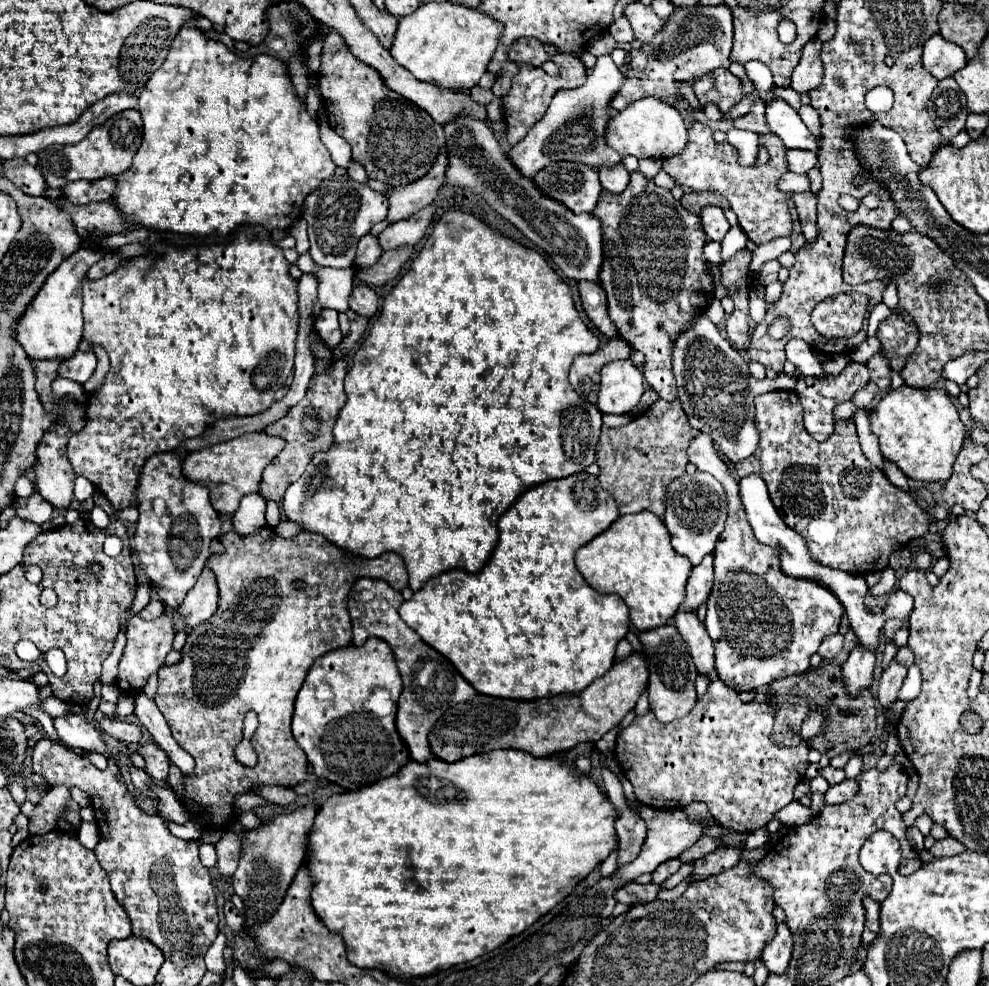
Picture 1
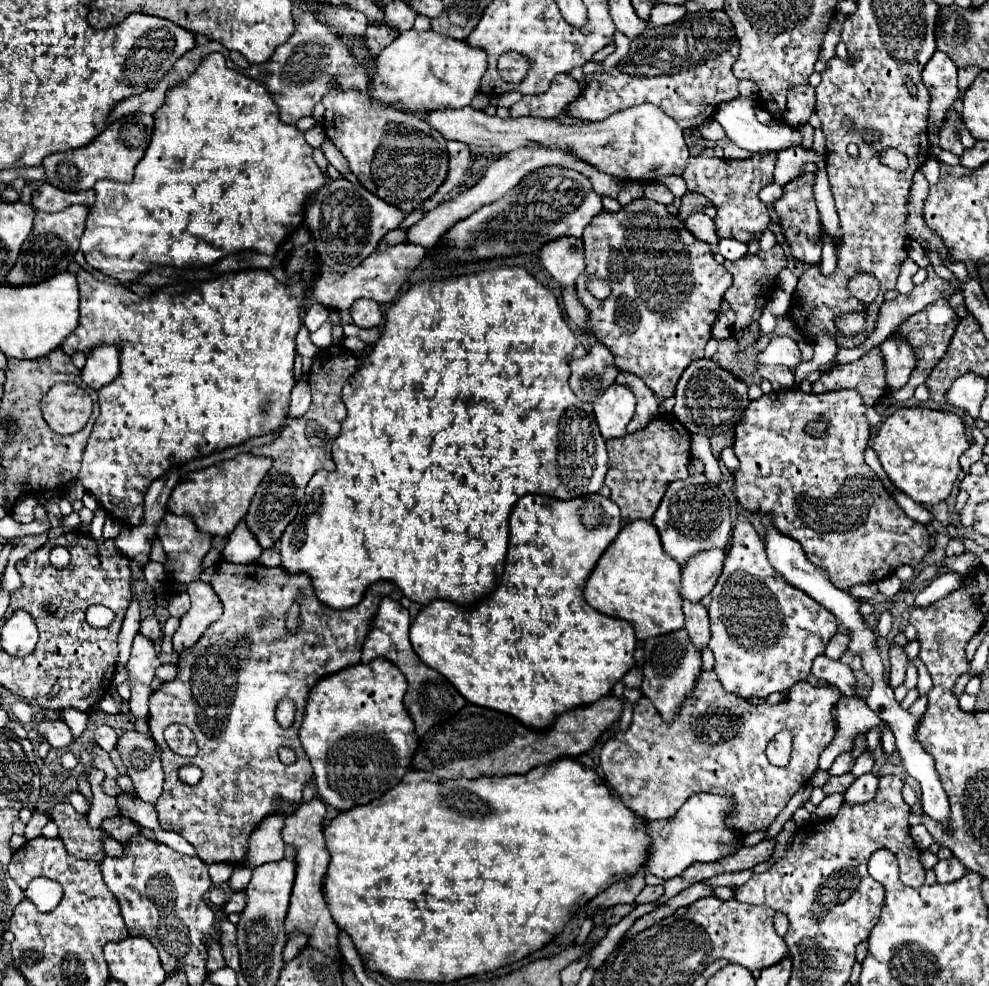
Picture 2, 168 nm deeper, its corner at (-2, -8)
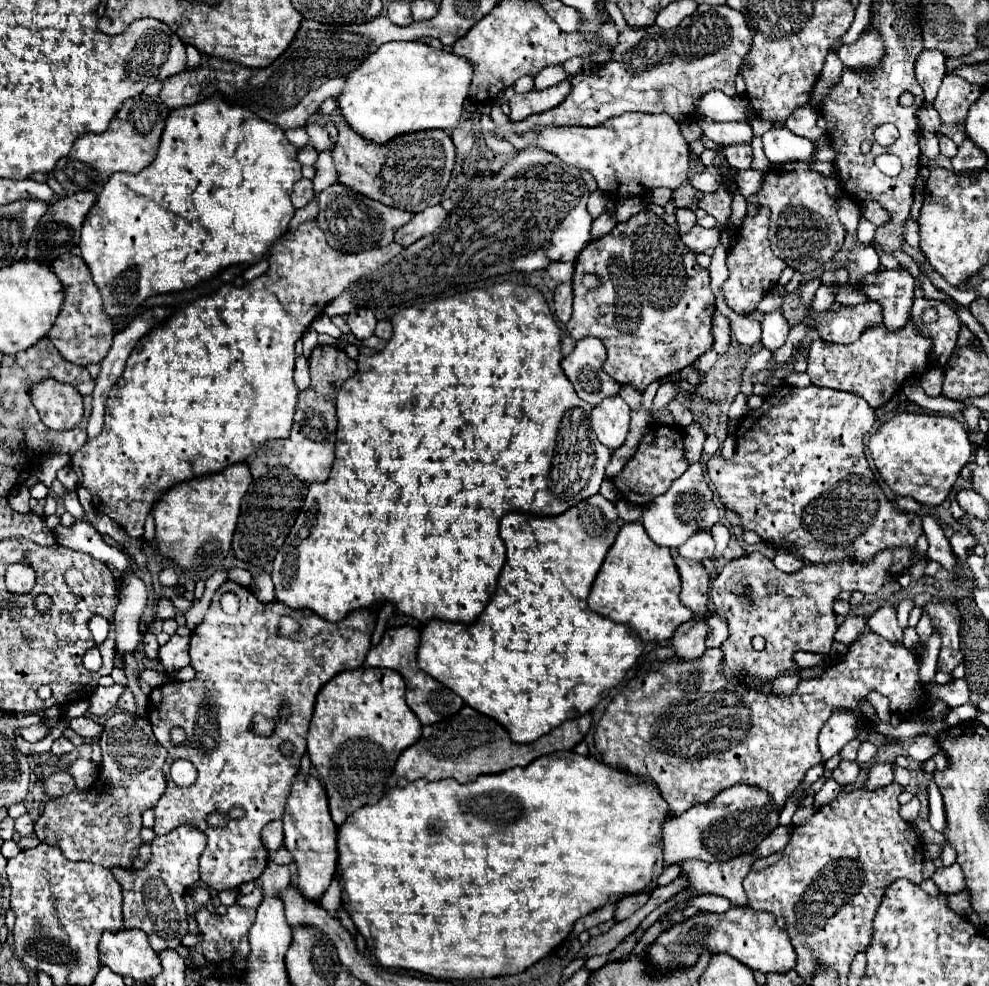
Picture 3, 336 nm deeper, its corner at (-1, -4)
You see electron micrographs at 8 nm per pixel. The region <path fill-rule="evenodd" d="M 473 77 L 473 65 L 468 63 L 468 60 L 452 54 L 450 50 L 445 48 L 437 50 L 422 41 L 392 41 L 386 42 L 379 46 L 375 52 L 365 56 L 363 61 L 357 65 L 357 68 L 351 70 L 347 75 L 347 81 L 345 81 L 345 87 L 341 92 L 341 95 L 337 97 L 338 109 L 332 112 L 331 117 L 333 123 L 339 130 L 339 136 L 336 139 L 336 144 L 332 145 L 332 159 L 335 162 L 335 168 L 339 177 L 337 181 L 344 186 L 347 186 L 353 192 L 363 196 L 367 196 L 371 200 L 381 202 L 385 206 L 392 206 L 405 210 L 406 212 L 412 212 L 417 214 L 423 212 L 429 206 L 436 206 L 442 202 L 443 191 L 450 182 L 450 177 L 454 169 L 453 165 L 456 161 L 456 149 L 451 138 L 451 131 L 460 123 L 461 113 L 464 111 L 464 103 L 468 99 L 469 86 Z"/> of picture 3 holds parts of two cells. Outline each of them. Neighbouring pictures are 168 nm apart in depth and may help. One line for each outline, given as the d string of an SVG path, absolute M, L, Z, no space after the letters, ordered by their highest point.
M422 41L386 42L365 56L347 75L345 87L337 97L339 113L350 128L367 143L375 145L388 144L395 137L424 130L439 129L451 133L460 123L472 77L473 65L450 50L437 50Z
M339 109L330 115L339 130L336 144L331 149L340 184L385 206L412 214L442 202L441 196L450 182L457 155L450 133L439 129L424 130L395 137L388 144L375 145L367 143L367 140L350 128L343 121Z

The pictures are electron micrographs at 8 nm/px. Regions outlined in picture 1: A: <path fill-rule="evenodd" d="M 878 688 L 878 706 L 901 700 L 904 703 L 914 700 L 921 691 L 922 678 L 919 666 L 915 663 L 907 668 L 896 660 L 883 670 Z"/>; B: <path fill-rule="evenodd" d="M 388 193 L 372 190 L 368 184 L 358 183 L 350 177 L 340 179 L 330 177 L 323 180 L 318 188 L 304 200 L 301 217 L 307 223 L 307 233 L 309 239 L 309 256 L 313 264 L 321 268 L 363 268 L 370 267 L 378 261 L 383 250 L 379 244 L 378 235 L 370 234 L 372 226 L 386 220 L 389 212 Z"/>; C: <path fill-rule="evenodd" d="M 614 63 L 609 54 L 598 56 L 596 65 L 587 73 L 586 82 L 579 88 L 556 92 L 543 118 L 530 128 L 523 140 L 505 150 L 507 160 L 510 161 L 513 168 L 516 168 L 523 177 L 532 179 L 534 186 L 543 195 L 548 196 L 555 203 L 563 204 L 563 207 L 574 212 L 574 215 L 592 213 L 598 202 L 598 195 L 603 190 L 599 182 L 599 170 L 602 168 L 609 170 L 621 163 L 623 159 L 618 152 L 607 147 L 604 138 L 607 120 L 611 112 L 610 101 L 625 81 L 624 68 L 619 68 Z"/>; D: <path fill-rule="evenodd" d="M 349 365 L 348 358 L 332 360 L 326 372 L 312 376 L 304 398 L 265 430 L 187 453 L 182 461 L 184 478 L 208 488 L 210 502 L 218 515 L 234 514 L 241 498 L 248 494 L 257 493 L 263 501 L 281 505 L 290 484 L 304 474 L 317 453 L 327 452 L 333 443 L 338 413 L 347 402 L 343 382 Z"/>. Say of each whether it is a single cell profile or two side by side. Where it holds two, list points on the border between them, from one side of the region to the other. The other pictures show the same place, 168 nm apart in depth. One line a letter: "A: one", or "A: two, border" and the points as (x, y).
A: two, border (908, 668), (897, 690), (897, 698)
B: two, border (369, 233), (366, 233), (357, 242), (352, 265), (354, 267)
C: two, border (598, 171), (579, 162), (561, 160), (548, 163), (532, 178)
D: two, border (263, 430), (271, 436), (281, 437), (285, 444), (262, 470), (258, 481), (257, 493)

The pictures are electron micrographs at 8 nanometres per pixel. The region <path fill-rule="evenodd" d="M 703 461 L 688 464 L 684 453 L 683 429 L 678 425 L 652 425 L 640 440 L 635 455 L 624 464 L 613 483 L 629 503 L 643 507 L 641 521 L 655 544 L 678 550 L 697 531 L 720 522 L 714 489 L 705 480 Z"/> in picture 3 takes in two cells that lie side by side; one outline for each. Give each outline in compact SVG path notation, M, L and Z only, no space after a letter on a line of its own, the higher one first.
M654 424L640 440L635 455L613 478L613 483L629 503L645 507L645 504L650 504L656 496L667 492L667 489L671 488L673 482L683 475L689 466L684 453L683 429L678 425Z
M703 461L691 464L689 469L673 482L667 492L656 496L650 504L645 504L643 507L643 517L640 522L655 544L675 552L697 531L711 529L720 522L720 509L715 504L714 489L707 484L704 470Z

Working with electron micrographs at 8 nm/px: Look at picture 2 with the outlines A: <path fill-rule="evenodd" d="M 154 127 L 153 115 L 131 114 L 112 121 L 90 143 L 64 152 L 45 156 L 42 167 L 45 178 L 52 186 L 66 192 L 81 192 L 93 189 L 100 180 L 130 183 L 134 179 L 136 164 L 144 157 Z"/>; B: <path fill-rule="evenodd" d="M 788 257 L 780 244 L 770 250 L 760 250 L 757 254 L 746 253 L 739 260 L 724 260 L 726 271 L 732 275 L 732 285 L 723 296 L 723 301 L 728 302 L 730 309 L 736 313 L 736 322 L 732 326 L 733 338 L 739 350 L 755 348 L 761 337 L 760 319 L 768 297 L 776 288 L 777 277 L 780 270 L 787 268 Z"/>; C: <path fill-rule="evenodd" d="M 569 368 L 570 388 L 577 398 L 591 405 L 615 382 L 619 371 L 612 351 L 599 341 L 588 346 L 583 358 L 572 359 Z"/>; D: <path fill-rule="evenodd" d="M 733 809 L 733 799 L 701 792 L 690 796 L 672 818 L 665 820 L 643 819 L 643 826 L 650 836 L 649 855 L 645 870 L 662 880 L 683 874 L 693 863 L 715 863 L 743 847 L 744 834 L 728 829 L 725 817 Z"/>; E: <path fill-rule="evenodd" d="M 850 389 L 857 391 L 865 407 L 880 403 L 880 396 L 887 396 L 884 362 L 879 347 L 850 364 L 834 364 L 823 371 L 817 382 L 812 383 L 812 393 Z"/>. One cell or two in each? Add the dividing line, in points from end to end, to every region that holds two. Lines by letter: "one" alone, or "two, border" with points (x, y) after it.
A: one
B: one
C: one
D: one
E: one

